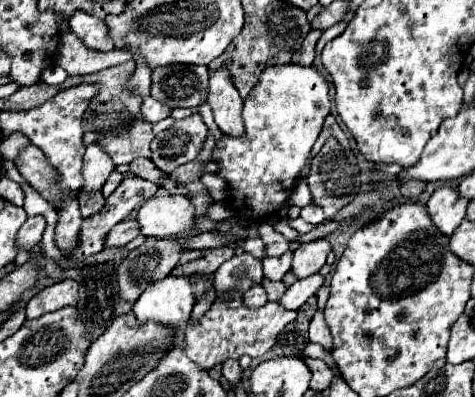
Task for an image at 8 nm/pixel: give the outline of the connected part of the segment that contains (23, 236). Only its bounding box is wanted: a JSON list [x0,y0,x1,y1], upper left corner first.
[16,215,46,251]

